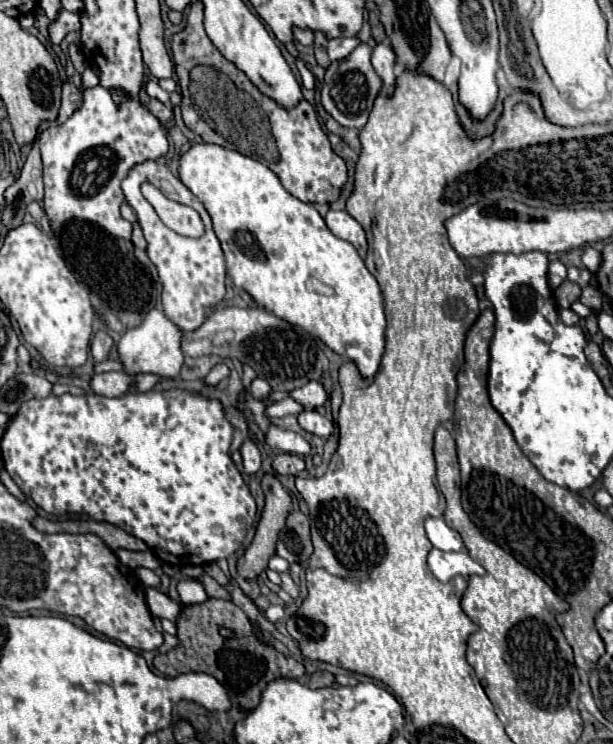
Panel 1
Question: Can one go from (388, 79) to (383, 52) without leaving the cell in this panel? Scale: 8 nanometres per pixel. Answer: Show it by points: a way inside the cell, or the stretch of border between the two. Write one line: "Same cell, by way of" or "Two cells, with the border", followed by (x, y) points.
Same cell, by way of (387, 66)

